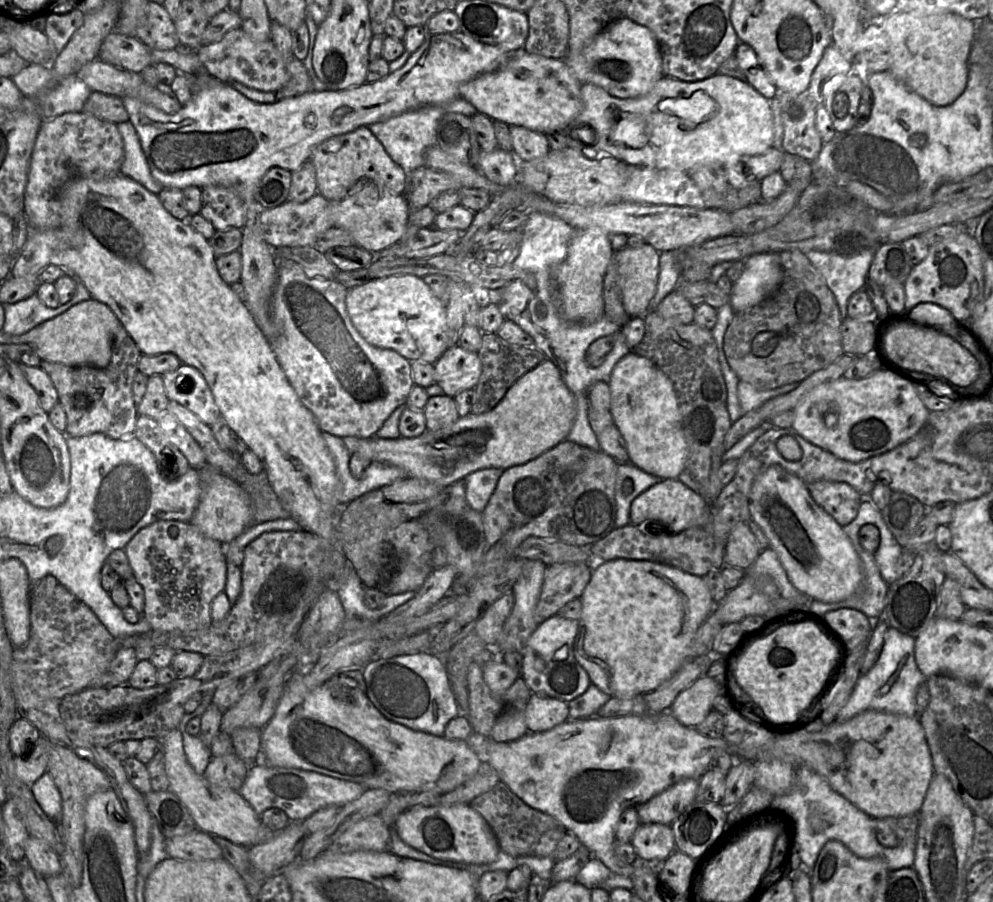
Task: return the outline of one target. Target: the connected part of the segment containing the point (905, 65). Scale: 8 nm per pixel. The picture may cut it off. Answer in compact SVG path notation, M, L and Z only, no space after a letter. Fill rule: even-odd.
M900 12L883 20L890 46L891 74L911 91L936 106L951 104L967 83L967 58L974 37L973 21L956 13Z

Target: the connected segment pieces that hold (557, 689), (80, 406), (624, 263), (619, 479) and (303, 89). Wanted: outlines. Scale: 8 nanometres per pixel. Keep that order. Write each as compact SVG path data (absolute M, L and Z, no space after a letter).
M558 614L540 622L524 647L520 670L532 693L554 697L568 703L583 694L592 683L588 673L574 656L574 642L578 634L578 620L567 619Z
M120 327L113 342L111 361L105 369L91 366L68 367L41 361L40 368L53 382L59 404L66 413L66 437L82 437L94 433L101 433L112 439L133 436L139 415L133 401L132 386L141 355L125 328Z
M651 244L627 245L616 254L618 284L629 317L643 316L653 297L659 272L659 252Z
M631 462L618 463L615 483L615 527L620 528L631 523L630 508L632 501L639 494L663 480L659 476L641 470Z
M241 28L228 31L219 41L202 45L196 51L206 74L221 82L230 84L237 81L265 92L276 92L285 84L292 85L298 95L314 91L303 60L294 55L283 56L272 39L263 42L254 41Z

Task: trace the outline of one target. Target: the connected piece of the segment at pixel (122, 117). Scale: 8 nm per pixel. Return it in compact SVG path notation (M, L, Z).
M98 91L91 92L80 112L114 124L129 120L121 98Z

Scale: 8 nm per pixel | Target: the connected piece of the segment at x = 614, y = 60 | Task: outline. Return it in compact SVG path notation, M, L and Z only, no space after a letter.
M622 17L606 26L570 64L570 68L582 84L594 84L621 99L634 99L647 95L664 77L662 55L655 35L647 27L627 17Z

